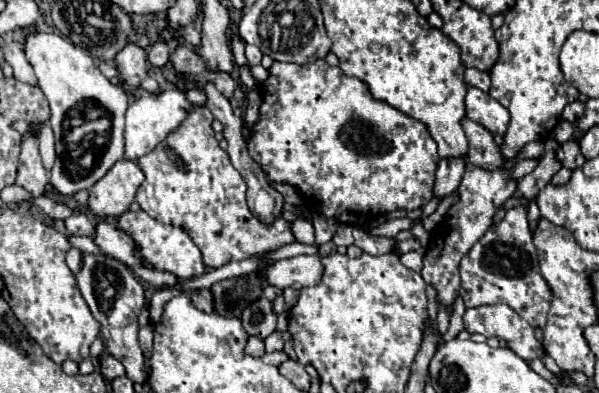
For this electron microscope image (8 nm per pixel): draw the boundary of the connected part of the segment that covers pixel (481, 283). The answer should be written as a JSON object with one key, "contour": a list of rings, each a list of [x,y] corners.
{"contour":[[[518,206],[508,210],[500,224],[492,224],[488,228],[488,232],[462,258],[460,276],[460,296],[466,308],[502,302],[514,308],[524,320],[528,320],[530,326],[544,328],[552,292],[540,274],[536,248],[532,244],[532,234],[526,220],[526,208]]]}

